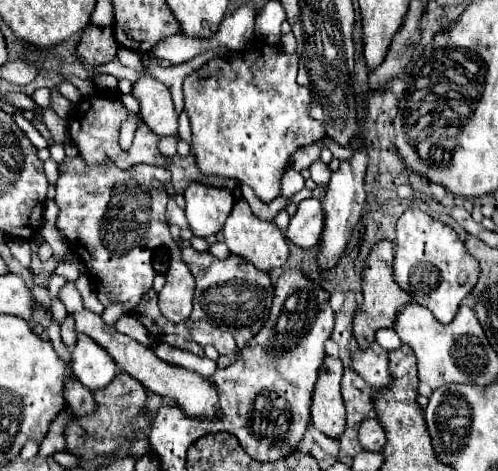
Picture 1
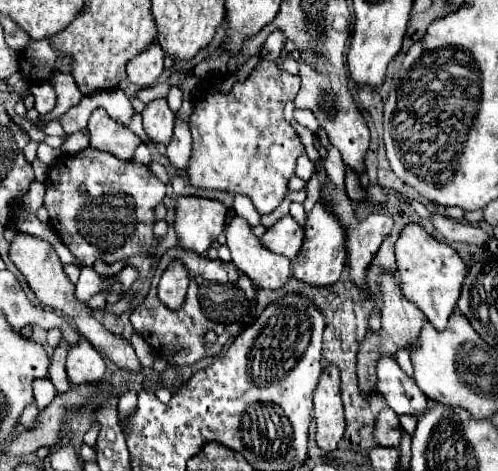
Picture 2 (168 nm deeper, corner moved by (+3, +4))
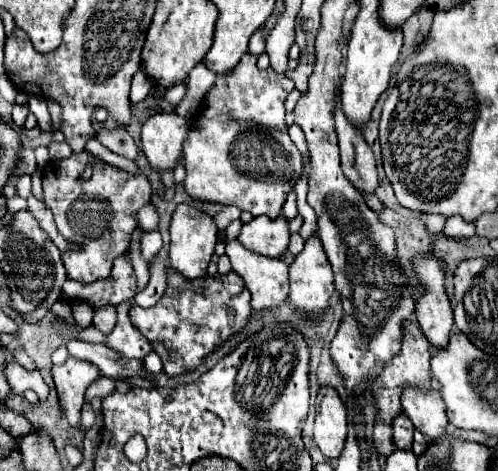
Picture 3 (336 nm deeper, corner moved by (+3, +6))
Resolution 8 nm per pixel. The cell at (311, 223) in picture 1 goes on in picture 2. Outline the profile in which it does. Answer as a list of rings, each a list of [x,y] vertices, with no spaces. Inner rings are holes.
[[[286,215],[266,229],[266,233],[260,237],[260,243],[278,255],[294,259],[300,251],[302,239],[304,229],[290,215]]]

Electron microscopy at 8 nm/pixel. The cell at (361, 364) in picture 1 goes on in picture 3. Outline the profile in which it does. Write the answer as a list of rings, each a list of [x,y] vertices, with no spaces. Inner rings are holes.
[[[408,387],[400,399],[404,415],[414,423],[418,431],[424,433],[426,439],[434,439],[444,433],[448,419],[444,401],[438,391],[424,393],[420,387]]]

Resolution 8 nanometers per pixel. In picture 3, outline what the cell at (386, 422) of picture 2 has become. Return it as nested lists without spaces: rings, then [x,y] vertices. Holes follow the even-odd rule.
[[[400,413],[392,419],[392,439],[398,449],[412,449],[412,433],[414,425],[406,415]]]

